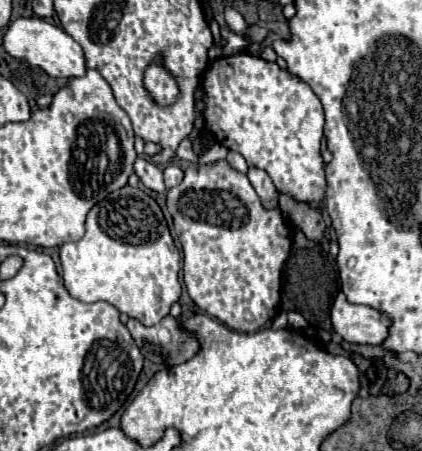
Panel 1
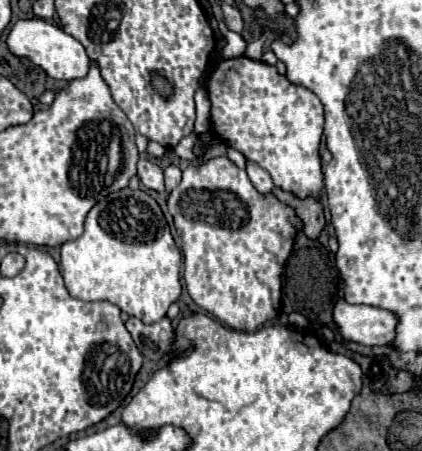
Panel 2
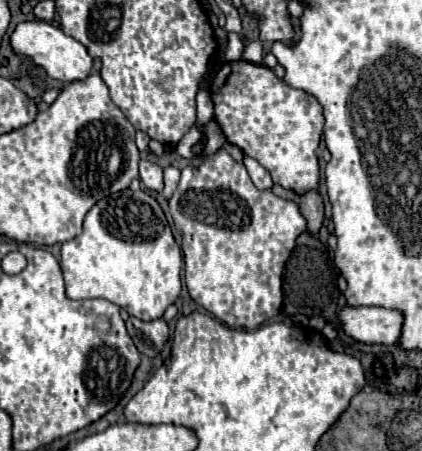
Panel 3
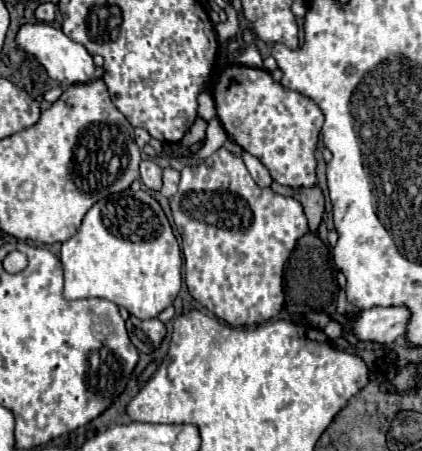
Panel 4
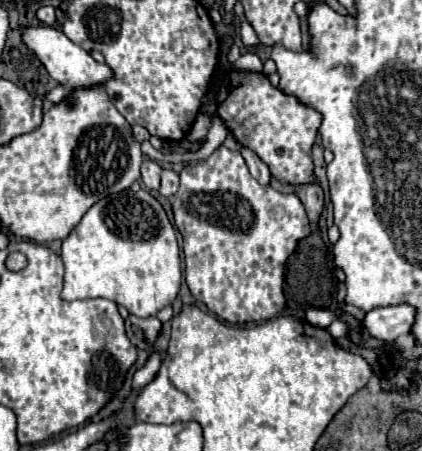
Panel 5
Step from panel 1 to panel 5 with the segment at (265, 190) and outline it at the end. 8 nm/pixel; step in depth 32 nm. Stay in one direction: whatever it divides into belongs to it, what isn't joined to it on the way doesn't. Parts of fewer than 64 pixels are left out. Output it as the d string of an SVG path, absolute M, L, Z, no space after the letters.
M242 148L242 158L246 160L246 166L248 166L250 174L252 174L262 186L268 186L268 184L270 184L270 170L268 170L268 166L266 166L254 152L250 152L248 148Z

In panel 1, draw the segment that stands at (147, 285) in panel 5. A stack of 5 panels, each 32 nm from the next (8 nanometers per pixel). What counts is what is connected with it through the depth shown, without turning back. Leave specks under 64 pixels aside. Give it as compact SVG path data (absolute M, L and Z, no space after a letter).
M124 186L108 194L88 212L86 234L78 242L66 242L60 247L60 264L64 286L72 298L80 302L110 302L118 312L136 318L144 326L154 326L168 316L172 304L178 302L182 294L182 286L178 282L180 254L168 232L164 214L146 192L132 186Z

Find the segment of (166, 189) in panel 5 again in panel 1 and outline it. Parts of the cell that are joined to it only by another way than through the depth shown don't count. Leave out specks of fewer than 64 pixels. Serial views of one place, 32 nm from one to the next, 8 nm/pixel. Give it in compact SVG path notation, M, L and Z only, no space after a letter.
M168 164L168 166L164 168L164 182L166 182L166 188L178 186L178 184L182 182L182 178L184 178L184 172L182 172L182 168L180 168L178 164Z

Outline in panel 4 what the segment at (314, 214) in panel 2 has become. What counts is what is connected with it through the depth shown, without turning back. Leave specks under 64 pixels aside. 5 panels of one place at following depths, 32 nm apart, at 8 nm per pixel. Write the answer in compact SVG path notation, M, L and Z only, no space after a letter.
M272 184L272 190L276 194L282 194L282 196L292 196L296 198L302 208L304 208L304 214L308 218L308 228L310 232L318 232L318 226L322 222L322 216L324 216L324 196L320 192L318 186L314 188L302 188L302 190L294 190L294 188L286 188L286 186L280 186L280 184Z

